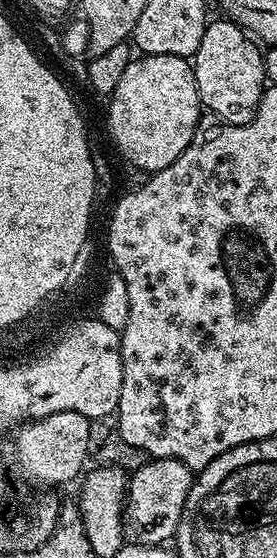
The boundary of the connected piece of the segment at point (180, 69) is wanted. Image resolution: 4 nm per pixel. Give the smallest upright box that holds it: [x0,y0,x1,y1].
[109,55,203,175]

